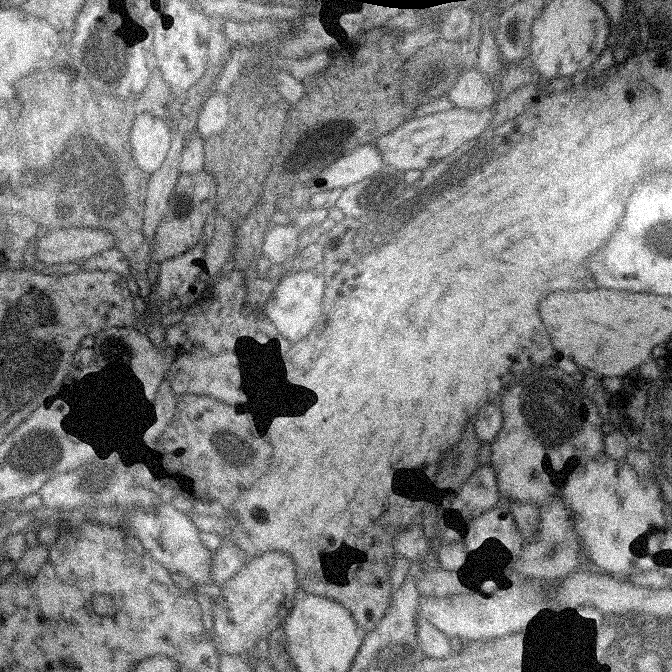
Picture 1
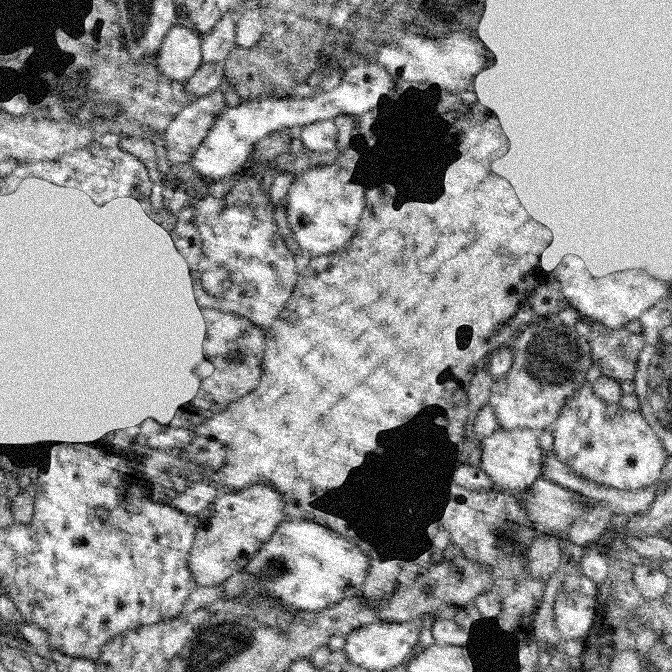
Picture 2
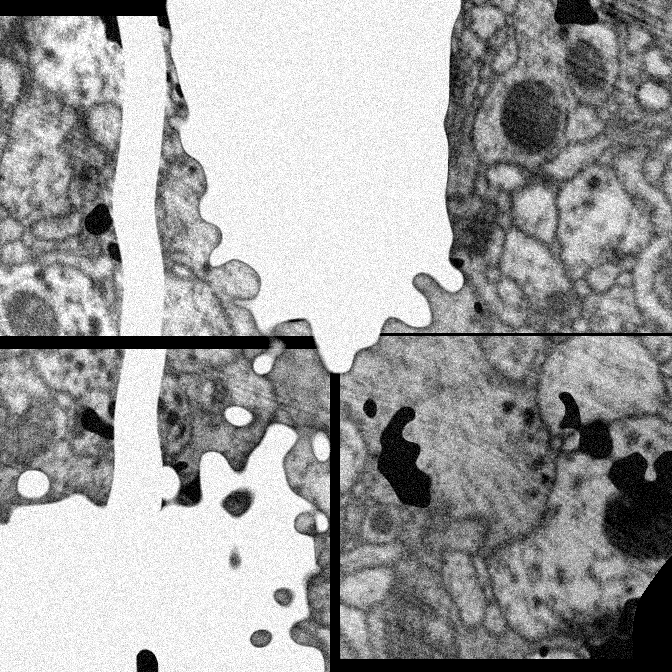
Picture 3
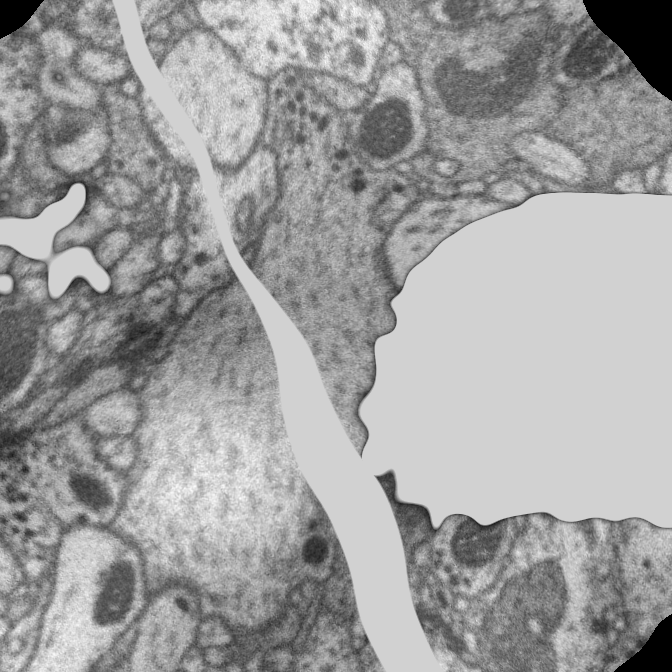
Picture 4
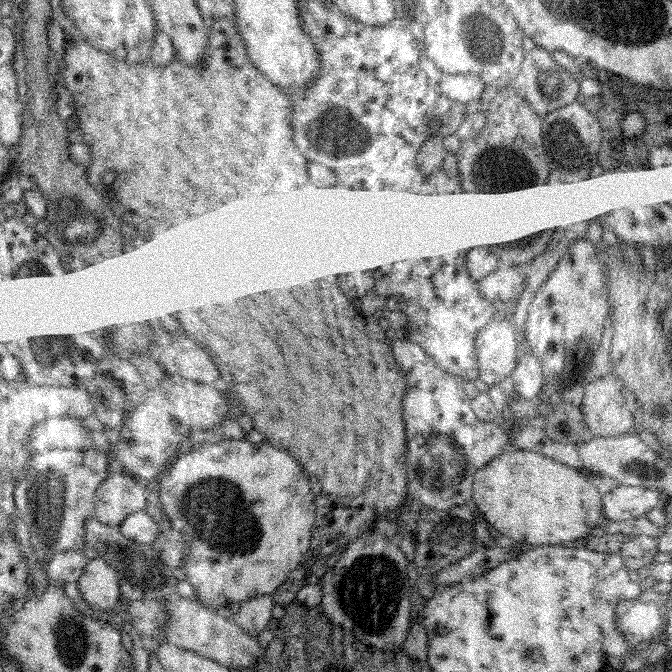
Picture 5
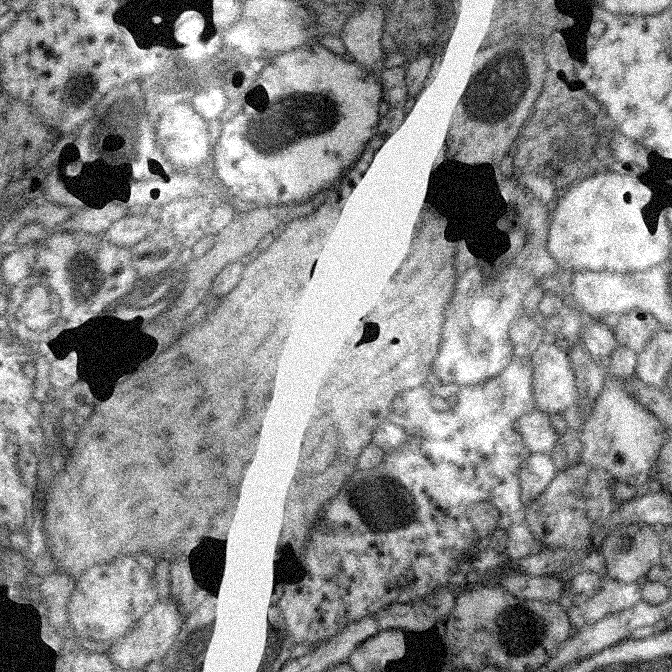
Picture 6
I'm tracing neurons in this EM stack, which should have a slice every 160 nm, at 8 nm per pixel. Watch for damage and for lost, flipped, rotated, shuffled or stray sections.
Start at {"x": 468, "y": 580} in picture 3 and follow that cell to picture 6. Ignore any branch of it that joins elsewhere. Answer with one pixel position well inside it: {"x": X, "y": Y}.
{"x": 491, "y": 96}

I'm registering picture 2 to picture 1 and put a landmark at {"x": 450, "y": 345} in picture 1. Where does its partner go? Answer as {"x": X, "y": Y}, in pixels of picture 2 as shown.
{"x": 463, "y": 285}

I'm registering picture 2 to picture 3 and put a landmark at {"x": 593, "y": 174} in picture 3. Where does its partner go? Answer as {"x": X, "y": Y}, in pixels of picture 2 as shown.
{"x": 584, "y": 493}

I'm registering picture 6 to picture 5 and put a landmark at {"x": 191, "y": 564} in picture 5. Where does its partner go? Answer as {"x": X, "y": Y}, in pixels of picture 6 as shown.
{"x": 272, "y": 82}

